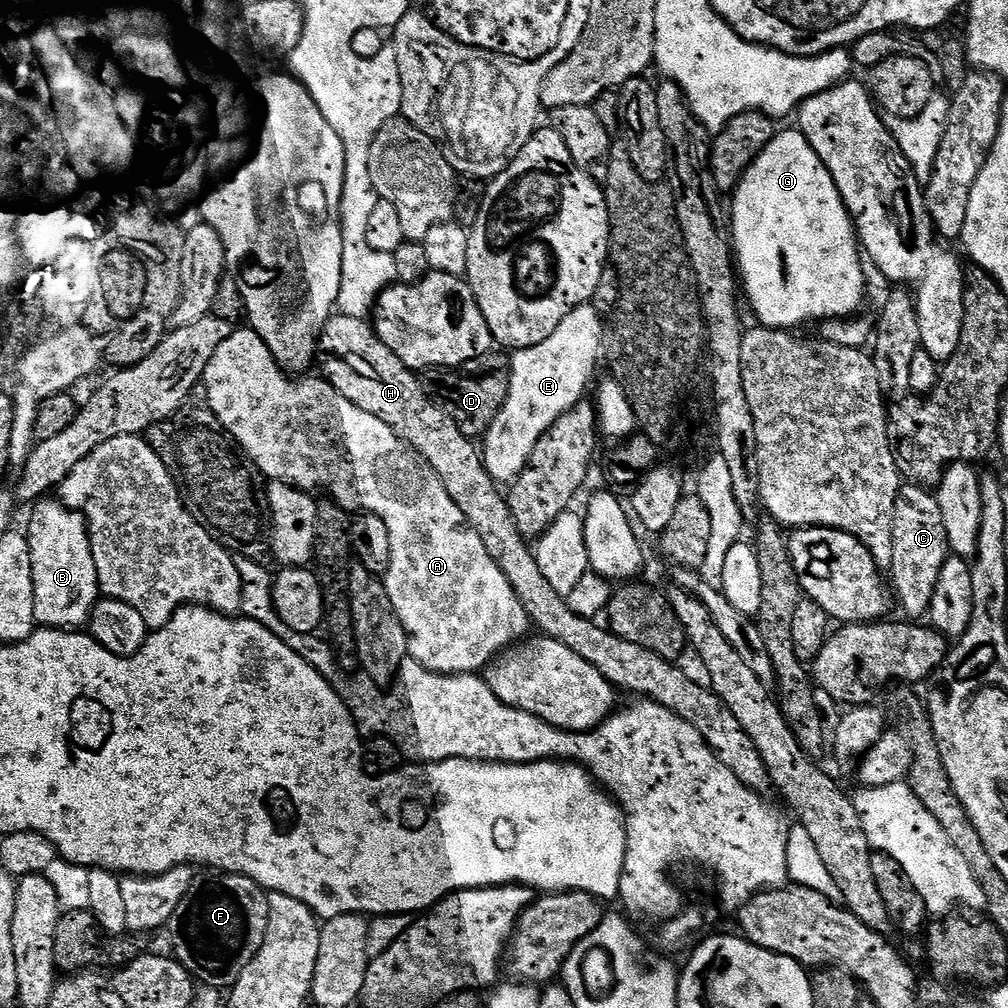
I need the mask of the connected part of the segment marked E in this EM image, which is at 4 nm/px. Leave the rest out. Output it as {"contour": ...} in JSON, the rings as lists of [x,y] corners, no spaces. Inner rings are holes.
{"contour":[[[586,303],[576,308],[560,323],[558,330],[554,330],[554,334],[550,334],[550,338],[546,338],[538,346],[522,348],[511,353],[512,372],[510,371],[508,397],[502,410],[494,417],[492,425],[482,437],[484,465],[497,484],[515,484],[516,479],[528,467],[528,460],[534,454],[538,442],[547,436],[548,431],[564,414],[585,399],[584,391],[596,372],[596,363],[600,360],[600,347],[604,344],[604,324],[592,307],[591,303]]]}

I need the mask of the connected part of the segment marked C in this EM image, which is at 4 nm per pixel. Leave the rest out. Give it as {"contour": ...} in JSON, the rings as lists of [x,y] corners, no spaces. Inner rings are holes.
{"contour":[[[911,482],[900,489],[896,500],[896,521],[892,535],[894,554],[892,555],[891,583],[894,592],[900,595],[905,617],[924,618],[929,615],[932,599],[938,586],[939,575],[950,557],[946,522],[942,518],[942,506],[929,489]]]}

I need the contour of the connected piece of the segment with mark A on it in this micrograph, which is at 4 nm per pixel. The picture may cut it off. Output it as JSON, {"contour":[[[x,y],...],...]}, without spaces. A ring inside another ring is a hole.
{"contour":[[[238,330],[222,344],[216,357],[212,359],[212,365],[208,368],[206,377],[207,407],[215,414],[218,422],[225,428],[228,435],[236,441],[244,455],[260,469],[269,481],[288,484],[309,494],[315,493],[315,488],[332,487],[331,499],[341,508],[352,514],[364,513],[377,516],[382,518],[382,522],[386,522],[386,526],[390,530],[392,565],[382,579],[384,589],[388,591],[388,597],[408,635],[408,654],[411,659],[416,660],[422,666],[426,666],[428,670],[434,670],[438,674],[446,674],[447,676],[467,676],[487,669],[501,652],[511,648],[513,644],[523,641],[529,635],[530,619],[528,611],[518,598],[514,586],[510,584],[510,578],[502,572],[498,562],[490,556],[478,534],[478,530],[474,530],[471,522],[466,518],[466,514],[462,514],[458,502],[454,502],[454,498],[450,496],[450,490],[446,490],[442,478],[438,478],[438,474],[433,468],[395,430],[386,426],[386,422],[382,422],[382,418],[374,418],[374,414],[366,414],[366,410],[354,406],[354,402],[350,402],[350,398],[338,394],[338,390],[333,384],[328,383],[327,379],[304,379],[308,378],[296,379],[285,372],[278,361],[270,354],[266,342],[258,333],[251,330],[245,330],[245,332]]]}

